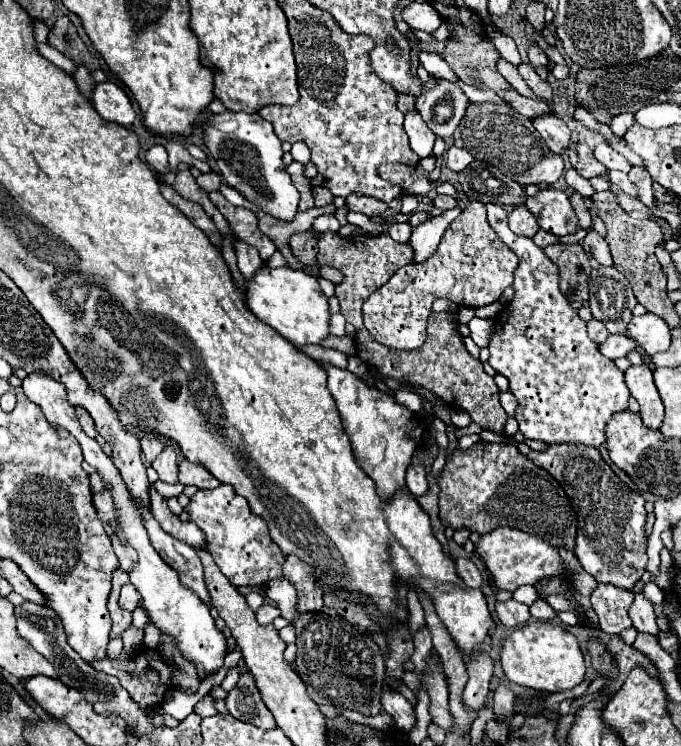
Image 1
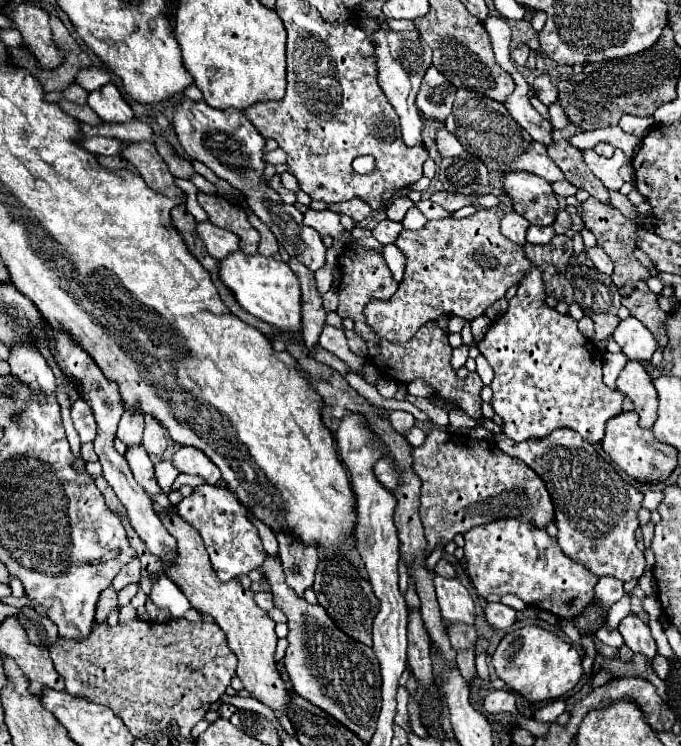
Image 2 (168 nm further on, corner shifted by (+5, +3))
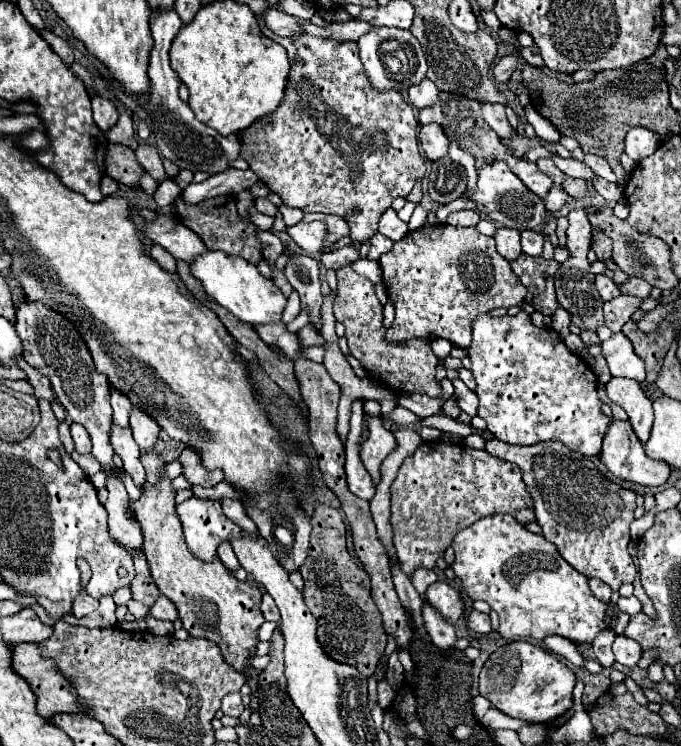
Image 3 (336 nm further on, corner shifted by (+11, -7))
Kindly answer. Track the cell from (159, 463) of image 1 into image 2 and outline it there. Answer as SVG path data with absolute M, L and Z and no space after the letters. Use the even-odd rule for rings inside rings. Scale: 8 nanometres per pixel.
M144 416L146 418L146 428L142 434L142 444L148 450L150 456L162 456L166 450L166 434L162 424L158 424L156 418Z

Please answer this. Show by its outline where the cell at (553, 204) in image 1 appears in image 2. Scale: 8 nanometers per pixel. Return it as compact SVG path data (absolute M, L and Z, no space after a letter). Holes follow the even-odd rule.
M506 172L500 178L502 192L512 198L512 208L530 224L550 226L558 214L552 186L530 172Z

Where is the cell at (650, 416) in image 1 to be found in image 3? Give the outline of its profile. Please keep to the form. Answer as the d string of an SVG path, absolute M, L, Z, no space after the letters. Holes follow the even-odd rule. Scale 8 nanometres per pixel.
M612 378L606 384L606 394L614 404L626 410L636 436L644 444L650 436L654 416L652 416L652 402L646 398L640 384L630 378Z

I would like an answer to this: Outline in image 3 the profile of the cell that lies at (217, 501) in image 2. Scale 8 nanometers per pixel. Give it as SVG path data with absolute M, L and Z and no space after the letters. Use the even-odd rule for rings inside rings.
M190 498L176 506L184 526L184 538L190 552L202 562L212 562L218 556L218 546L226 540L242 536L242 530L224 516L218 500Z

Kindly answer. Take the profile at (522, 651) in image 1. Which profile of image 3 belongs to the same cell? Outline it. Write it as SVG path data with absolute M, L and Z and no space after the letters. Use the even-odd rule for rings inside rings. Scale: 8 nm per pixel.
M524 640L500 646L480 672L480 694L500 712L532 724L552 720L572 706L572 690L576 686L574 672L552 652Z

